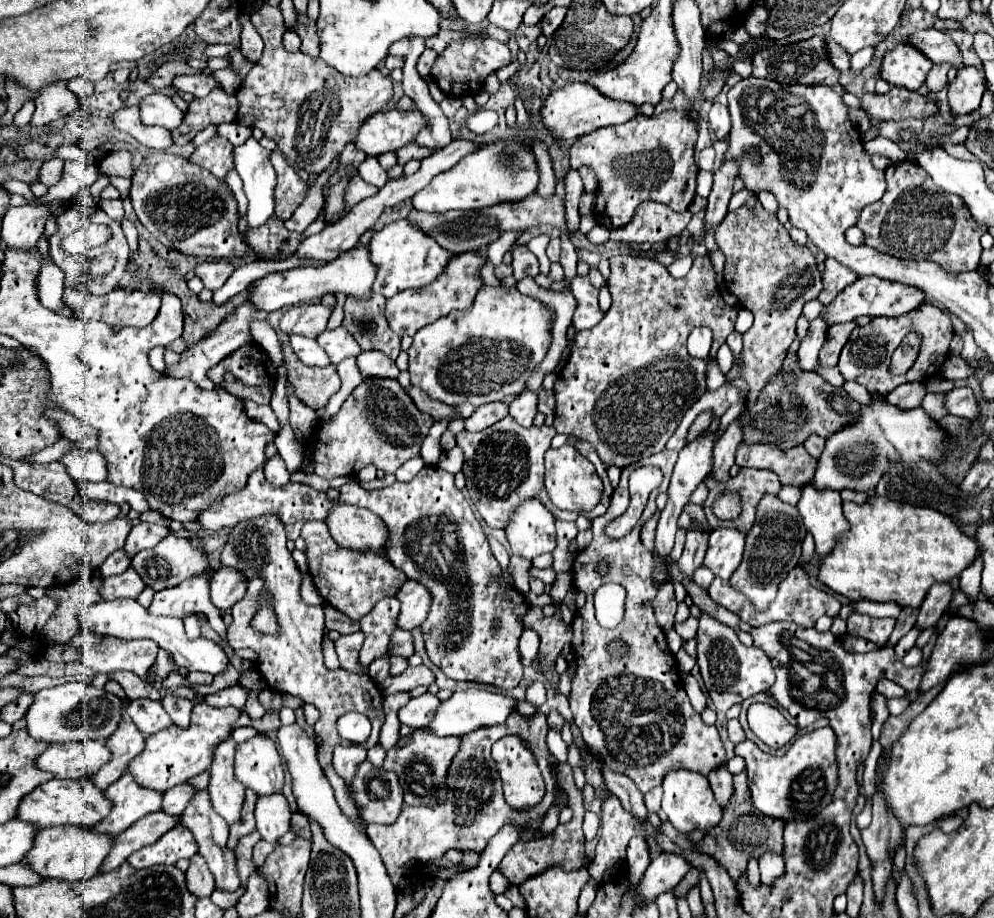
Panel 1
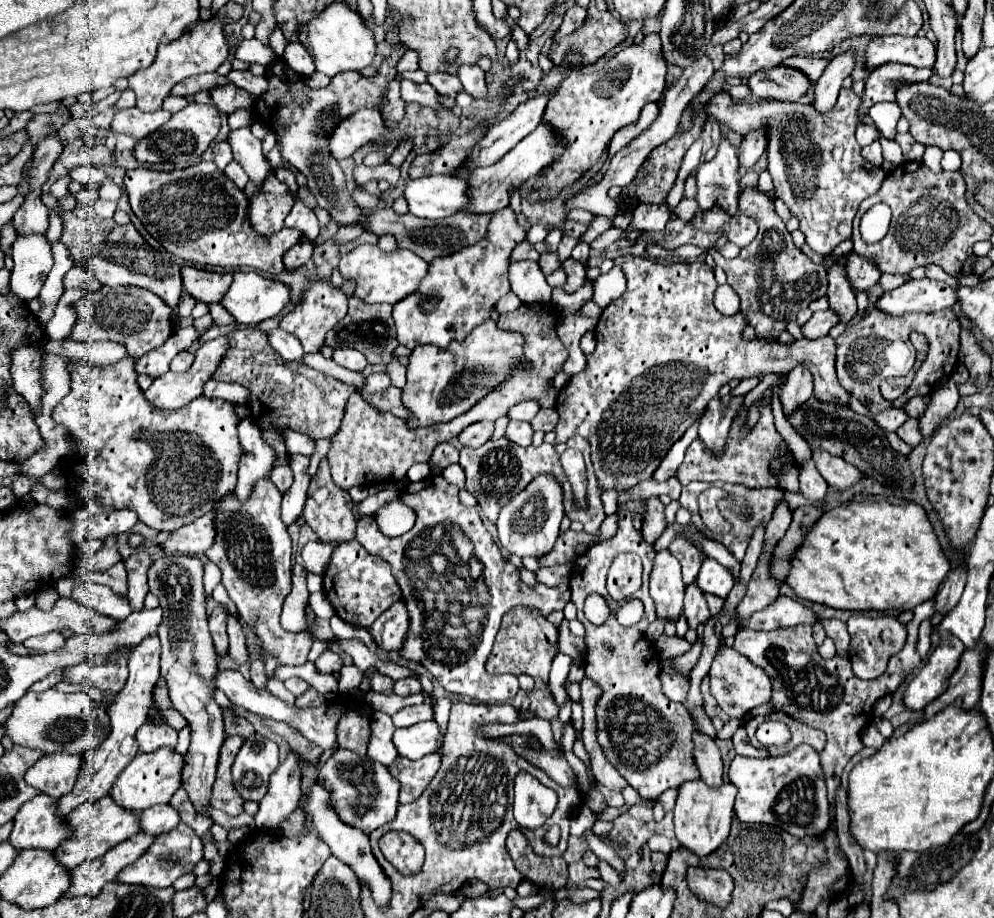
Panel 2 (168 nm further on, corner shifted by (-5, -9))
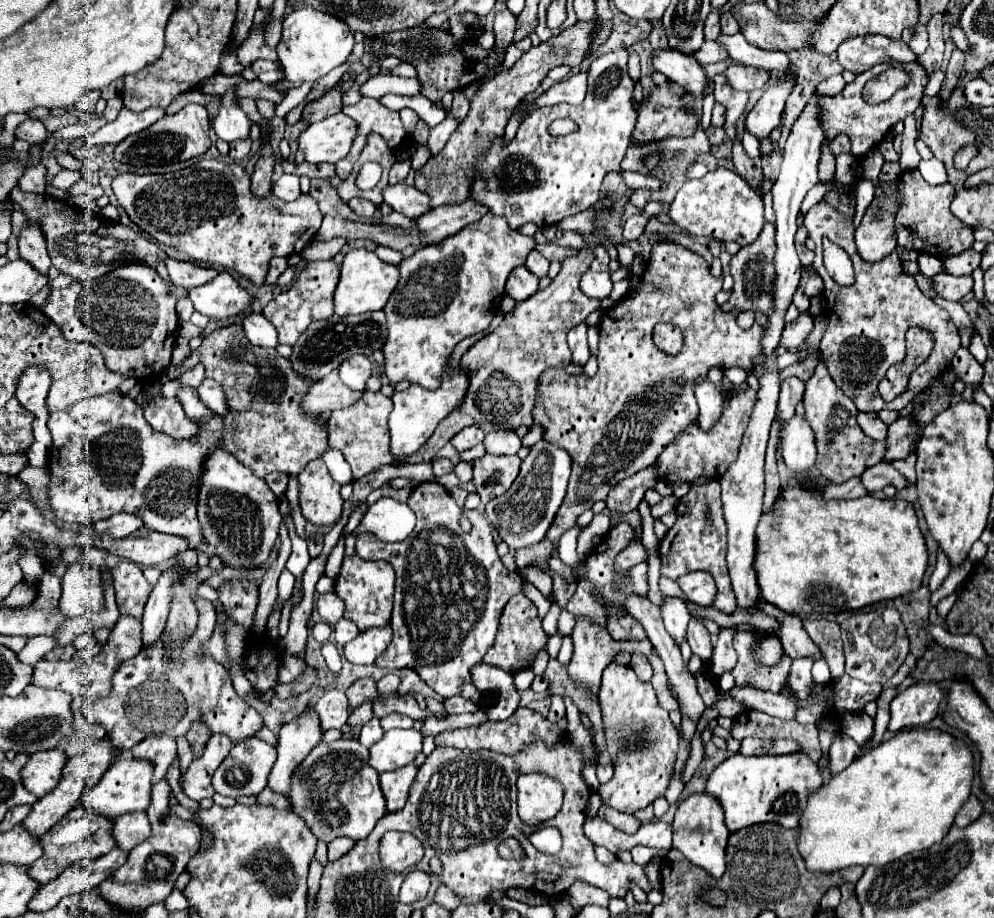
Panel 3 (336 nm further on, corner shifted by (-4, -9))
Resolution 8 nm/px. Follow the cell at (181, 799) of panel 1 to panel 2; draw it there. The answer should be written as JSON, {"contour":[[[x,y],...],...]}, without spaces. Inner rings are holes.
{"contour":[[[171,804],[151,806],[151,808],[143,810],[143,812],[139,812],[141,832],[151,834],[151,836],[165,834],[165,832],[173,830],[177,824],[179,824],[179,814]]]}

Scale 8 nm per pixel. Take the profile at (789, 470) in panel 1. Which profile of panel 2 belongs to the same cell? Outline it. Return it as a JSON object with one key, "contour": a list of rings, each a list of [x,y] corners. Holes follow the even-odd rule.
{"contour":[[[759,402],[761,404],[761,416],[755,424],[755,428],[749,430],[749,434],[741,434],[741,426],[747,422],[747,408],[741,406],[735,420],[733,420],[733,426],[729,430],[729,438],[725,442],[725,448],[723,448],[723,454],[717,456],[713,454],[711,450],[707,450],[703,446],[703,442],[699,442],[699,438],[695,442],[691,442],[691,446],[687,448],[687,454],[685,454],[685,460],[683,464],[679,466],[679,470],[675,472],[675,478],[687,486],[689,482],[693,480],[699,480],[699,482],[717,482],[717,480],[723,480],[723,482],[733,482],[733,484],[743,484],[747,488],[765,488],[765,486],[781,486],[783,490],[789,490],[789,492],[797,492],[799,490],[799,480],[797,480],[797,470],[795,470],[795,460],[791,458],[791,464],[783,470],[781,476],[771,476],[769,474],[769,460],[775,456],[775,450],[777,450],[777,444],[781,438],[781,434],[775,430],[773,426],[773,414],[771,414],[771,406],[767,402]]]}

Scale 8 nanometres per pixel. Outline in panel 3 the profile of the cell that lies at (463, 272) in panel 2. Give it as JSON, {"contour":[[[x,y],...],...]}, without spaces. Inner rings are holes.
{"contour":[[[486,214],[478,222],[466,226],[464,230],[442,240],[440,244],[426,246],[418,250],[414,256],[404,258],[400,262],[398,290],[394,290],[394,294],[390,296],[390,302],[384,306],[388,330],[390,330],[386,346],[382,348],[386,356],[386,366],[384,366],[386,376],[392,382],[408,380],[424,388],[438,388],[442,366],[448,354],[466,336],[472,336],[488,328],[490,320],[494,318],[498,310],[500,300],[504,298],[504,284],[508,280],[508,274],[516,266],[524,264],[526,256],[532,250],[534,250],[534,240],[530,236],[524,236],[518,230],[512,230],[506,218]]]}

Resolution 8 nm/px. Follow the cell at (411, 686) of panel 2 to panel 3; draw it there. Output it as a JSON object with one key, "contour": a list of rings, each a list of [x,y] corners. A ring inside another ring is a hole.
{"contour":[[[388,674],[378,682],[378,692],[380,694],[394,694],[398,690],[398,684],[400,684],[400,678],[394,674]]]}

